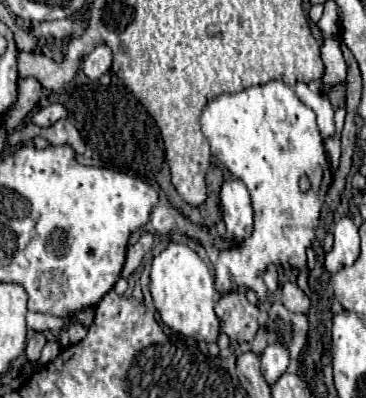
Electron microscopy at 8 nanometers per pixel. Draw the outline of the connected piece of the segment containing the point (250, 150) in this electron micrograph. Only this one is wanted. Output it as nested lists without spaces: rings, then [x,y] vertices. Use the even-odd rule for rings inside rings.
[[[268,81],[266,85],[248,87],[240,93],[218,95],[206,105],[200,123],[204,123],[202,131],[210,141],[212,155],[248,187],[254,212],[252,235],[242,241],[240,249],[222,251],[214,263],[216,291],[230,293],[238,289],[252,289],[256,291],[258,299],[264,301],[268,291],[262,281],[262,273],[268,265],[274,263],[282,269],[302,269],[306,265],[306,247],[316,237],[324,197],[332,183],[332,169],[324,149],[324,137],[318,131],[316,113],[310,107],[304,107],[304,103],[288,85],[282,81]],[[302,175],[306,175],[312,183],[312,189],[306,193],[302,193],[298,187]]]

